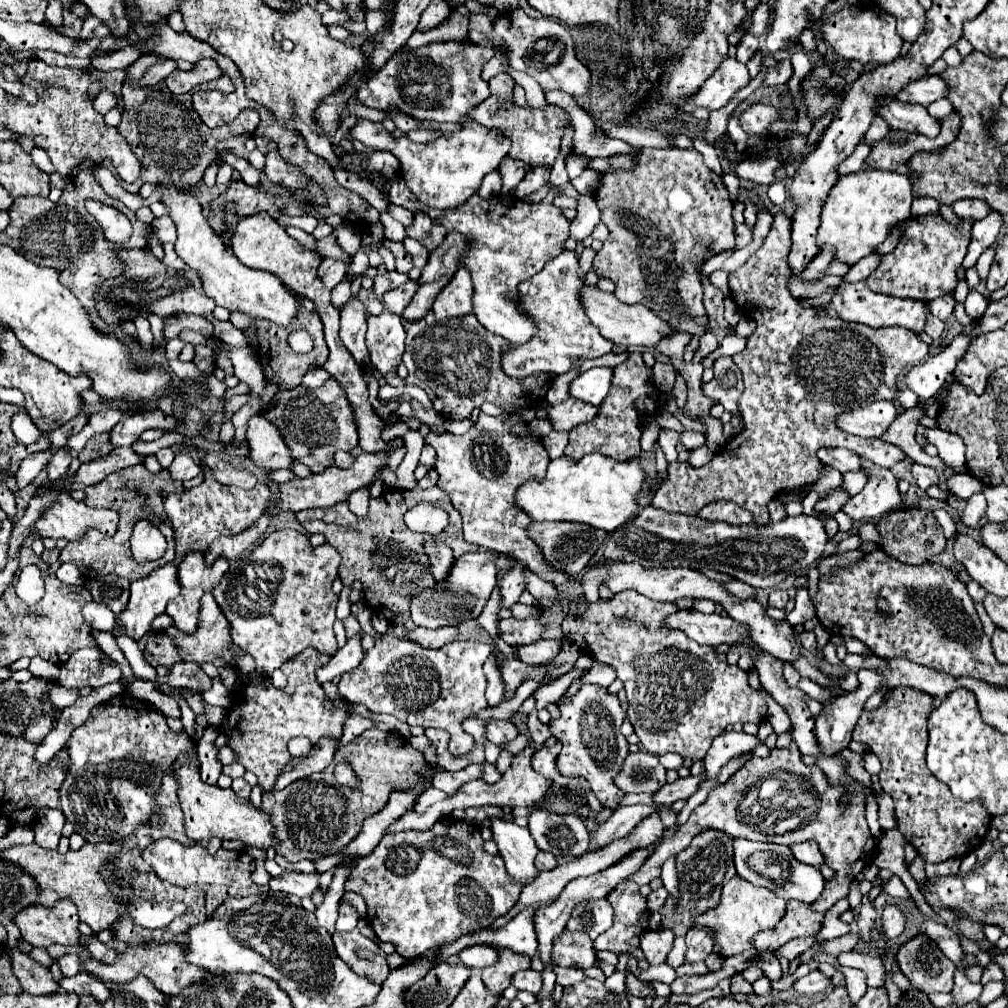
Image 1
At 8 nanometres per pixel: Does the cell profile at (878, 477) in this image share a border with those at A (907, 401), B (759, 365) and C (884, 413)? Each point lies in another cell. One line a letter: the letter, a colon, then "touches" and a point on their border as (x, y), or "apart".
A: apart
B: touches (873, 462)
C: apart

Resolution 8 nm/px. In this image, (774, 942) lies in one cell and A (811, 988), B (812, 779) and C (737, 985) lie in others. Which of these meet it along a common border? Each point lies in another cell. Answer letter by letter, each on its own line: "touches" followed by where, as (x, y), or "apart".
A: apart
B: touches (814, 910)
C: apart

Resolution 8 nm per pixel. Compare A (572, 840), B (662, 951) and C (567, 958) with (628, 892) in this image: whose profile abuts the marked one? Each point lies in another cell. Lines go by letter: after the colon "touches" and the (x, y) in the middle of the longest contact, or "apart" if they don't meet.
A: apart
B: touches (639, 938)
C: touches (593, 946)

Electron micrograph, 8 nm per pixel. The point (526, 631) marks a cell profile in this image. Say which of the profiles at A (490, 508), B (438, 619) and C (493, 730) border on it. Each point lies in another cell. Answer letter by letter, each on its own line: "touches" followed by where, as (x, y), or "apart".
A: apart
B: apart
C: apart

